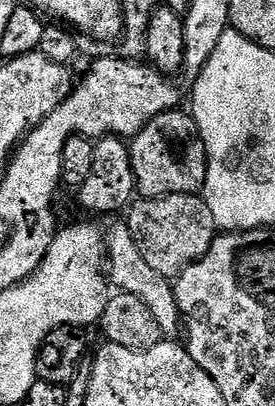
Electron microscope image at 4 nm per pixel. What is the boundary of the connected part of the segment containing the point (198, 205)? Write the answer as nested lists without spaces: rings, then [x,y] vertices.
[[[197,194],[141,198],[128,209],[127,215],[127,227],[133,235],[135,246],[139,246],[139,254],[143,254],[151,270],[166,278],[176,278],[191,265],[204,259],[219,235],[207,202]]]

